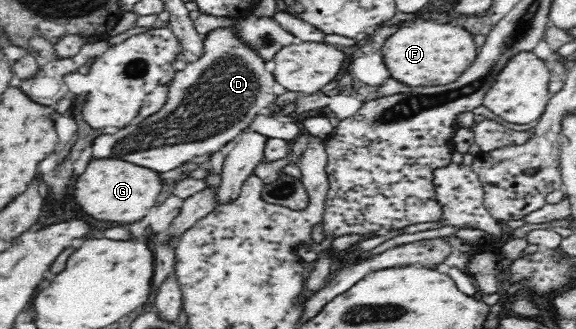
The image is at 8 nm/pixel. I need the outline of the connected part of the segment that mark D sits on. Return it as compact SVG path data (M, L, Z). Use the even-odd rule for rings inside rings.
M234 18L234 24L230 24L230 26L220 26L220 28L214 28L214 30L210 30L208 34L204 34L204 43L203 43L203 54L196 60L196 62L192 62L187 64L184 70L180 70L180 72L176 72L174 79L172 82L166 84L168 88L168 98L166 101L166 105L156 114L152 114L148 119L144 120L139 125L128 125L124 128L118 129L116 132L103 132L100 136L97 136L93 142L91 143L92 155L90 157L90 161L96 159L105 159L105 158L116 158L126 162L131 162L132 164L143 166L149 168L150 170L154 170L157 173L174 171L180 164L184 164L184 162L193 162L194 164L200 164L209 160L210 155L214 154L214 152L218 152L222 146L224 146L230 140L234 140L240 132L243 132L245 129L249 130L249 126L252 123L252 120L265 112L270 112L271 109L276 105L276 102L279 102L279 98L274 94L274 84L276 84L275 77L271 72L268 72L265 68L266 61L254 51L254 48L250 47L248 43L244 43L242 39L239 37L239 32L237 32L237 28L239 27L240 18Z

